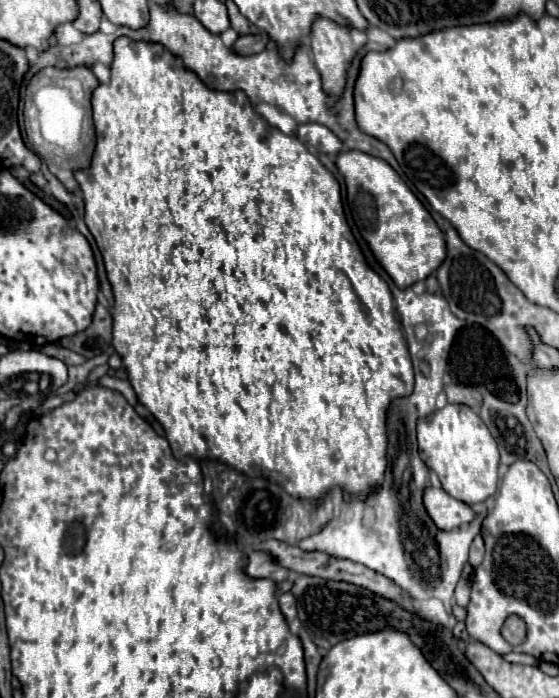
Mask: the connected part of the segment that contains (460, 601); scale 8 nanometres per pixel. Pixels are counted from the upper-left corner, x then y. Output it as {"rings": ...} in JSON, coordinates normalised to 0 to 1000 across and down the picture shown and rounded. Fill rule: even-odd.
{"rings":[[[823,828],[812,857],[816,857],[819,868],[837,868],[837,862],[841,862],[841,837],[837,837],[834,828]]]}

